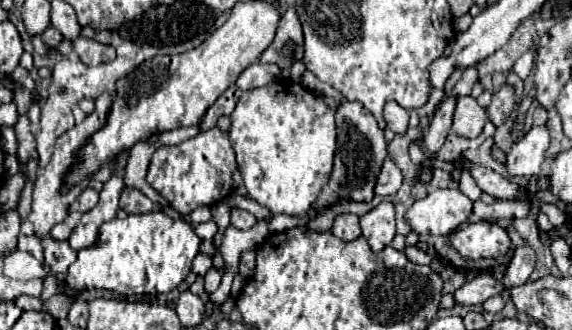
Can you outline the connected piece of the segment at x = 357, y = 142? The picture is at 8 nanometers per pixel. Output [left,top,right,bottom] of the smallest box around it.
[298,102,388,232]

